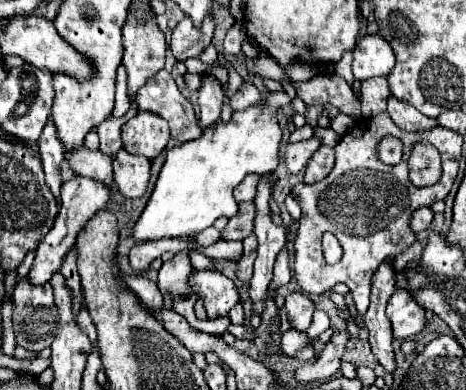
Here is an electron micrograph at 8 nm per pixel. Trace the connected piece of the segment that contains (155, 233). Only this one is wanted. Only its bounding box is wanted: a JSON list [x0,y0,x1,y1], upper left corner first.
[134,93,292,243]

